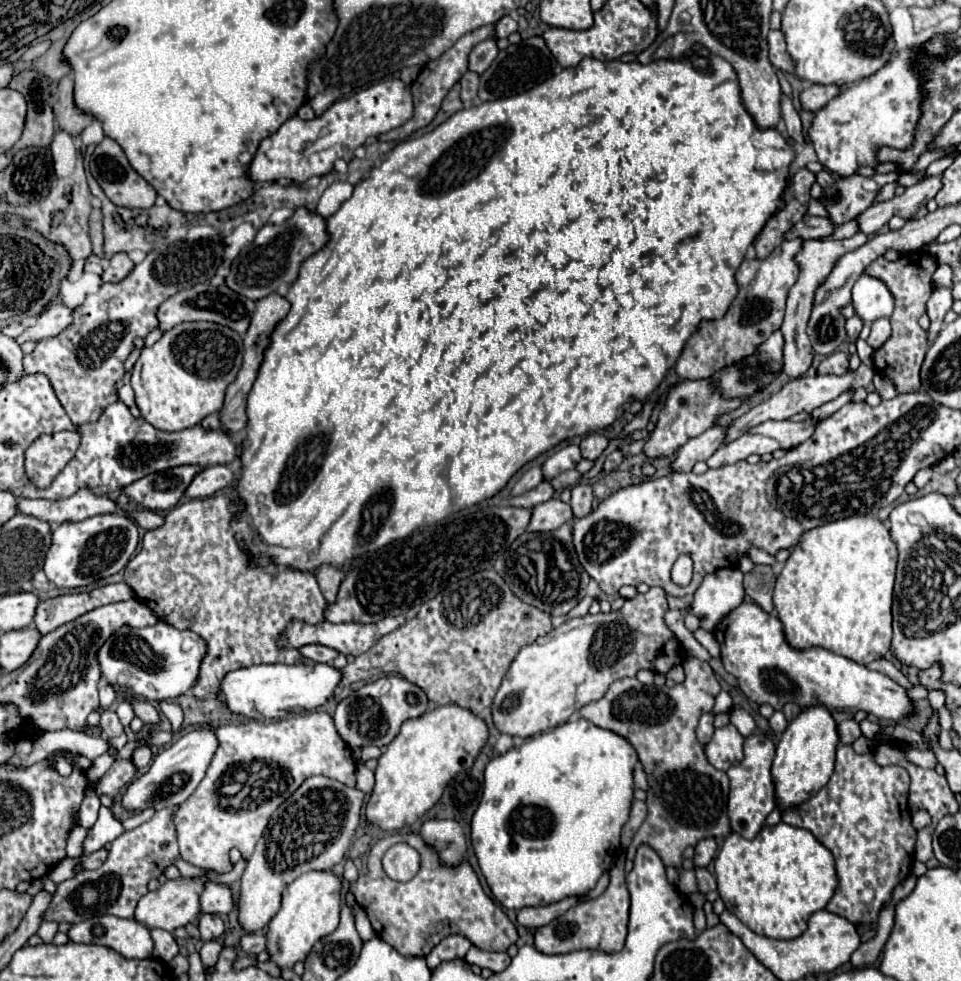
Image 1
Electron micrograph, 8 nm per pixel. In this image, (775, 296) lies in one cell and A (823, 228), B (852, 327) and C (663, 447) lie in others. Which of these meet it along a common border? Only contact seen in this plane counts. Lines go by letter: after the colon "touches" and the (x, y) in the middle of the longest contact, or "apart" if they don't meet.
A: touches (793, 239)
B: apart
C: touches (696, 379)

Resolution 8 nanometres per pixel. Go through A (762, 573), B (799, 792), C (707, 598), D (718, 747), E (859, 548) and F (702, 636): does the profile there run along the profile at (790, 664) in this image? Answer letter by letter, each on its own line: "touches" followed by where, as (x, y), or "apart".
A: touches (759, 606)
B: touches (819, 704)
C: touches (728, 613)
D: apart
E: touches (814, 646)
F: touches (718, 643)

